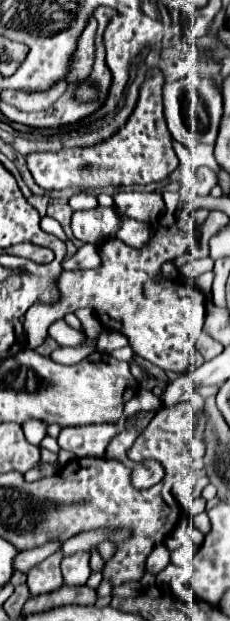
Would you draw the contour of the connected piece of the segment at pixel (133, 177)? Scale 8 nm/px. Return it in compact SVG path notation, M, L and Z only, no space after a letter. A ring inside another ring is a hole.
M153 67L139 87L139 99L133 113L129 115L125 125L109 139L91 147L29 153L26 161L35 183L47 191L53 191L53 189L67 189L67 187L103 188L147 185L147 183L167 179L171 175L171 167L179 165L179 159L173 151L173 137L167 131L165 117L163 117L163 103L161 103L163 83L165 83L163 73L157 67ZM60 171L63 171L63 177L55 175Z

